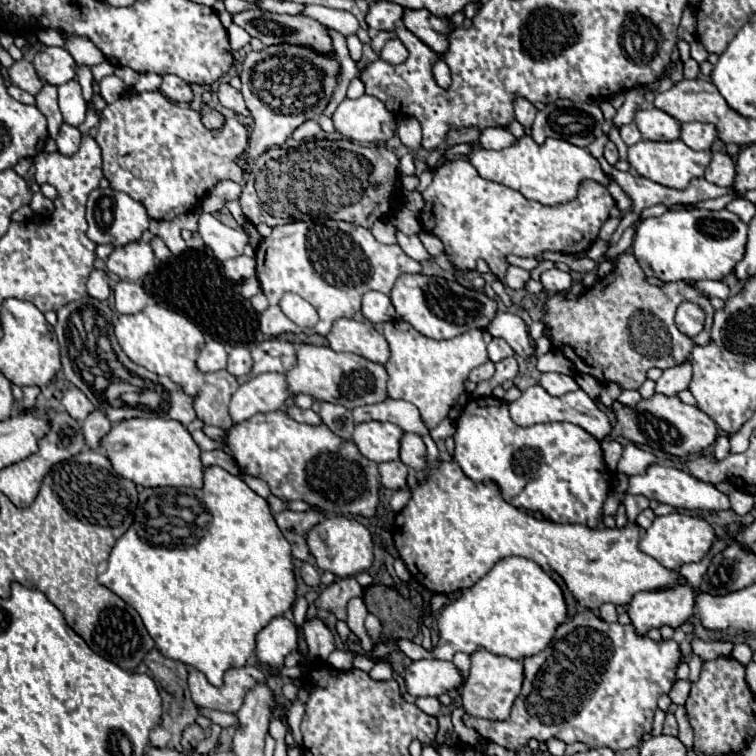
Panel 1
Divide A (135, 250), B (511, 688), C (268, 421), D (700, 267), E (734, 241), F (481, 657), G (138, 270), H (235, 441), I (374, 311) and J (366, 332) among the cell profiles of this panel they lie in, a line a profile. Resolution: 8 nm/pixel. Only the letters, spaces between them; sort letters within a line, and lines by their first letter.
A G
B F
C H
D E
I
J

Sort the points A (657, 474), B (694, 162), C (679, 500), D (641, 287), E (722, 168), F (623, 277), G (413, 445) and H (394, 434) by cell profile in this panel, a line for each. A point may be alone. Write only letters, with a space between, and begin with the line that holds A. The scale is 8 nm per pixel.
A C
B
D F
E
G
H

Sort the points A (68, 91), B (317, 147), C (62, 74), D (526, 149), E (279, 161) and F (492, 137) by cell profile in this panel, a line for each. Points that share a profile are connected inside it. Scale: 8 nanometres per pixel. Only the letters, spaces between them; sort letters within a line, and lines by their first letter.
A
B E
C
D
F

